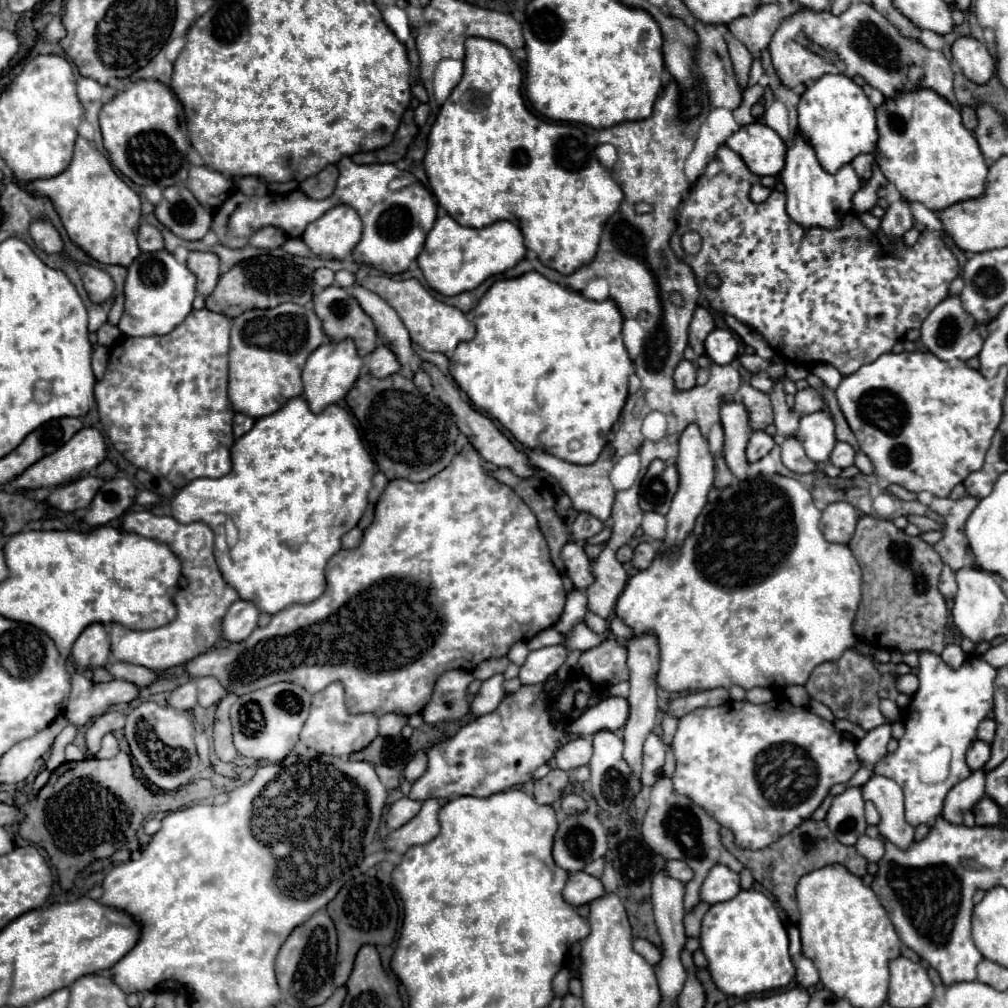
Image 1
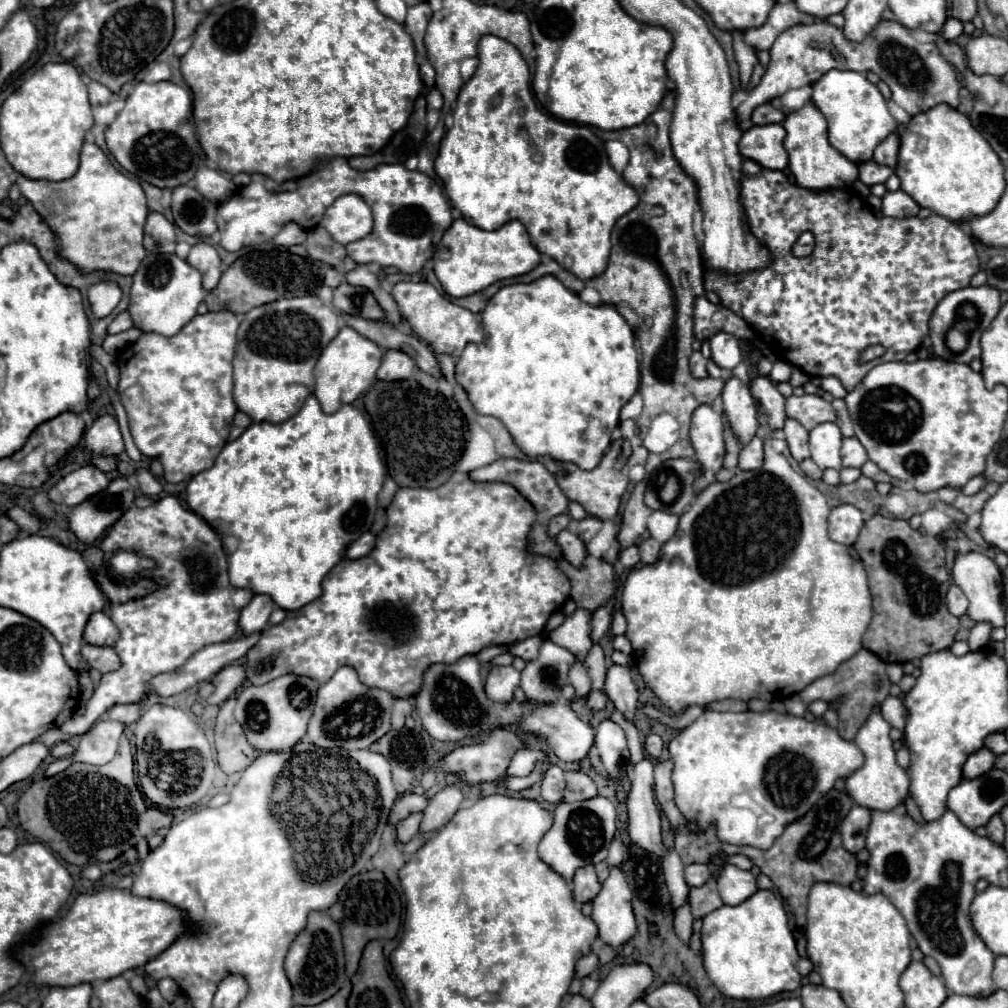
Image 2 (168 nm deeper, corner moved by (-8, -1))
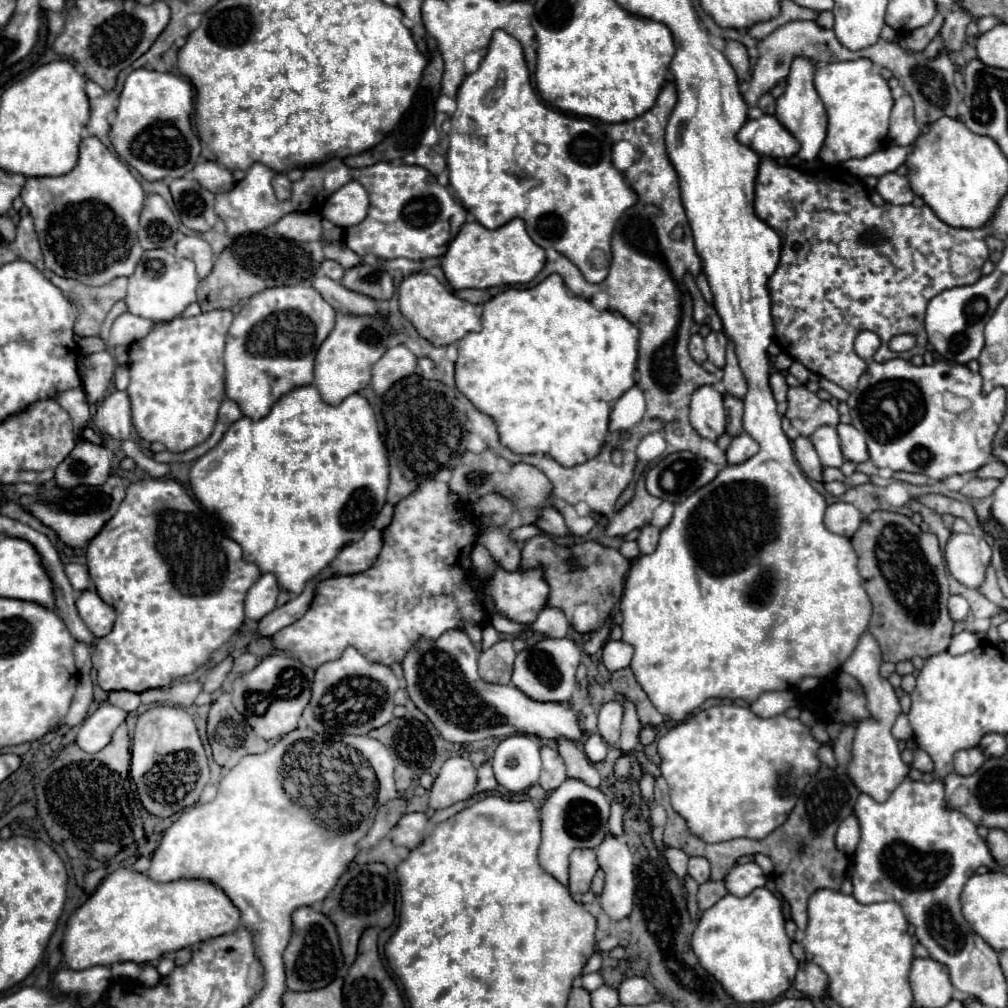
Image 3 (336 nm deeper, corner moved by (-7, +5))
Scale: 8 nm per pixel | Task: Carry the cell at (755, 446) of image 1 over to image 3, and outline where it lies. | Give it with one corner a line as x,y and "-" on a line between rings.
742,432
732,438
732,442
726,450
726,460
728,460
728,464
740,464
740,462
748,460
750,456
754,456
754,452
758,452
756,440
750,440
750,436
746,436

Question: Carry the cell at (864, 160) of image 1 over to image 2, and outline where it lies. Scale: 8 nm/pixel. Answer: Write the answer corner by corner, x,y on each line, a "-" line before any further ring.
891,134
891,138
885,138
873,154
873,162
881,164
881,166
889,166
895,168
897,164
897,154
899,154
899,138
897,134

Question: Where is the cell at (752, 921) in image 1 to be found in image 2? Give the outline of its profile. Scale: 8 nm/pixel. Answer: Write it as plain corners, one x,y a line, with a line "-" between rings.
757,890
751,898
737,906
721,906
719,910
707,914
703,918
701,942
707,976
729,998
763,1000
779,992
793,992
795,988
801,986
801,974
795,970
795,960
799,958
795,938
787,926
783,902
771,890

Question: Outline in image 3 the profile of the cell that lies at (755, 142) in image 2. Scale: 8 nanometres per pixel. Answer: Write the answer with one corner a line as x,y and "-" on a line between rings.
764,114
756,120
748,120
740,132
738,140
758,152
760,156
770,158
792,158
800,150
800,142
786,130
776,116

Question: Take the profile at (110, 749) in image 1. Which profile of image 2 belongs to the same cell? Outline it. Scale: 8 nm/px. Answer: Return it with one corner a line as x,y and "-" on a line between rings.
99,720
93,724
89,732
85,732
79,740
79,748
75,752
77,762
85,764
107,764
115,758
117,754
117,744
123,734
123,724
121,722
107,722

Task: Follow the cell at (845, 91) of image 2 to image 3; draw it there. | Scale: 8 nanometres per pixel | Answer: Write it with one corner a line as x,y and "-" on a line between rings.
868,58
820,64
814,86
828,112
828,134
818,154
822,162
840,164
850,158
866,158
888,144
888,120
894,98
888,82

